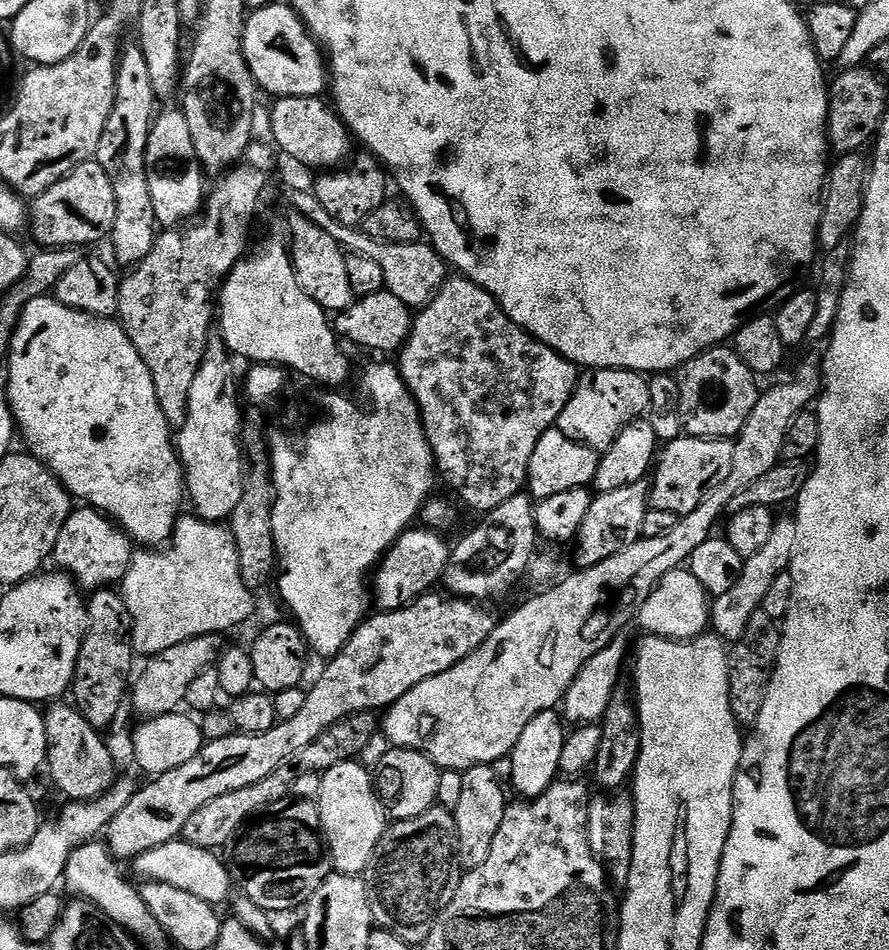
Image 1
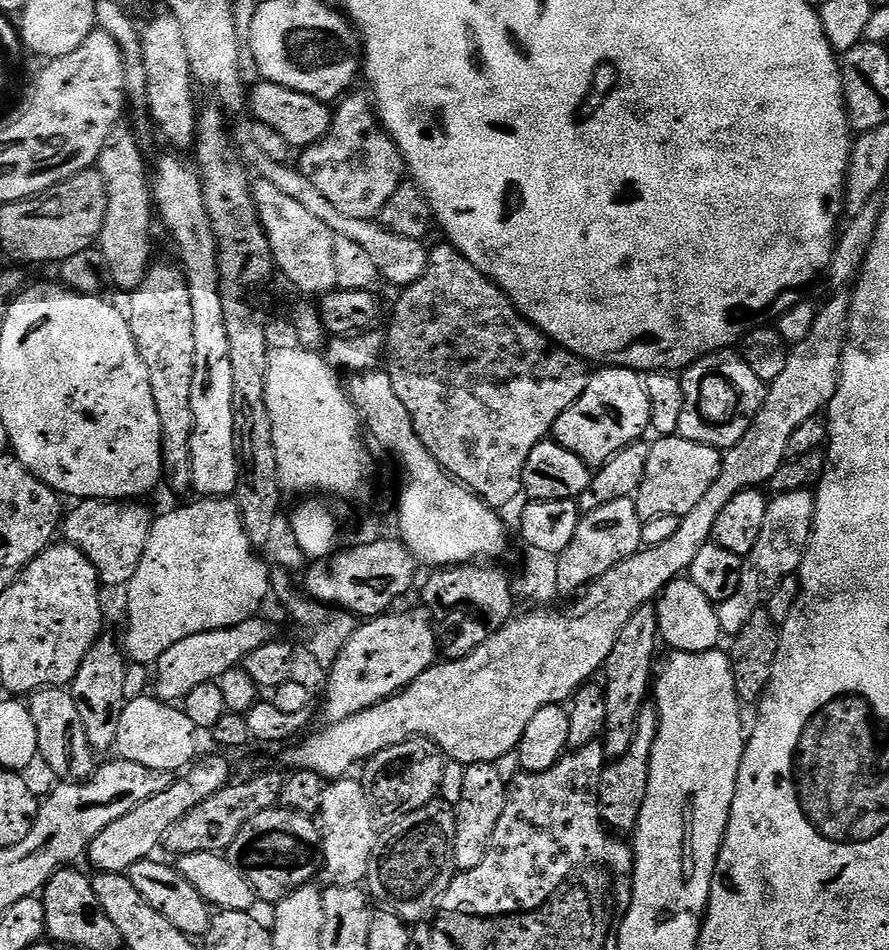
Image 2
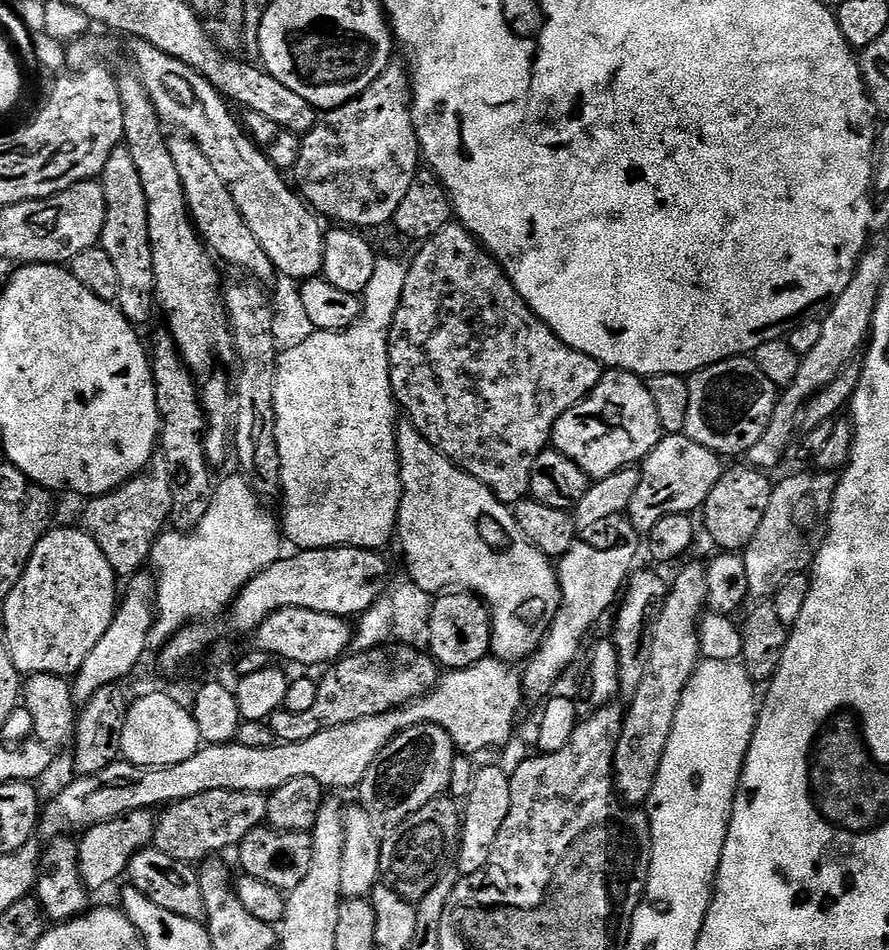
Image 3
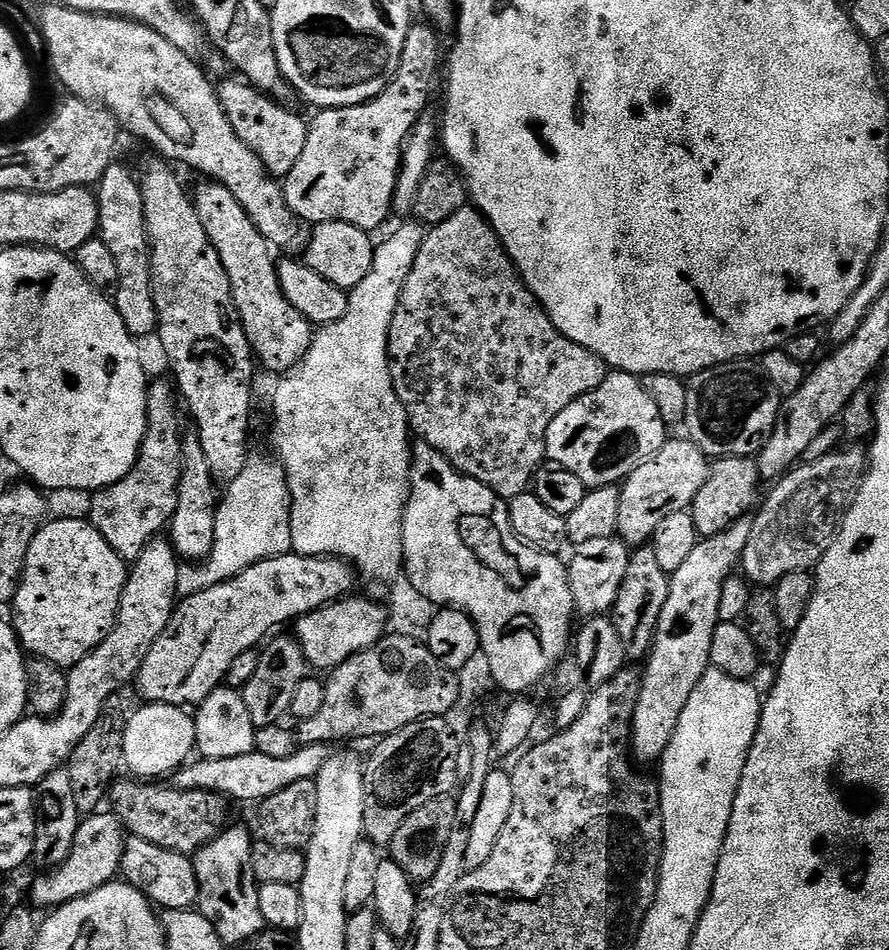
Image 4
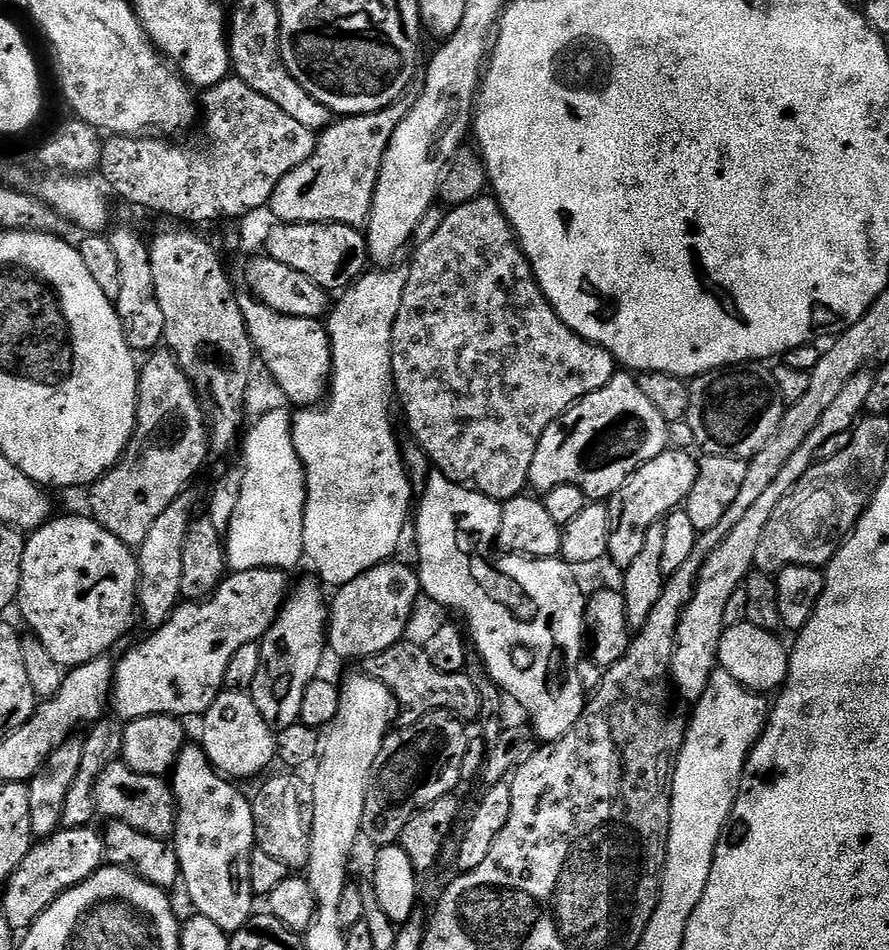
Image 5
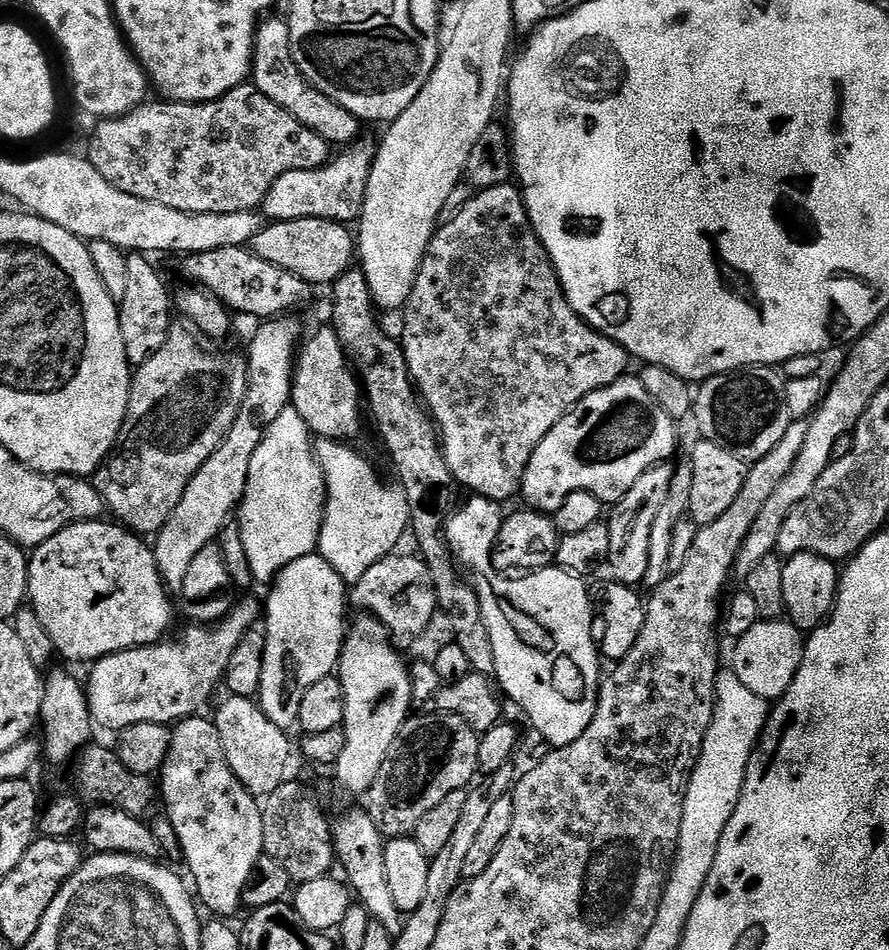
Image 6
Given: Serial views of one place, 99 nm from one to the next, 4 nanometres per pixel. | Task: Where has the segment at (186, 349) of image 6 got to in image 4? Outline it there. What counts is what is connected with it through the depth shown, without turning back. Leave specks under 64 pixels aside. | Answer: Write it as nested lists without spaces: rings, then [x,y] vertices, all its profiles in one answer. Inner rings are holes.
[[[167,379],[160,380],[148,389],[148,425],[136,465],[118,482],[102,488],[91,497],[92,516],[90,523],[114,546],[114,550],[125,562],[138,558],[141,550],[160,532],[169,527],[176,512],[176,491],[180,485],[182,463],[182,431],[176,408],[172,405],[174,388]]]

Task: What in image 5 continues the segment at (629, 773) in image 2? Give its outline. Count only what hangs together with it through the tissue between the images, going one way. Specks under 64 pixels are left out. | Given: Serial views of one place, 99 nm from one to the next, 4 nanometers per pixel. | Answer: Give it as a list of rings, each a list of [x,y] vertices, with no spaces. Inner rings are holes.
[[[865,370],[857,376],[852,376],[850,382],[842,386],[838,398],[834,398],[833,404],[826,409],[826,414],[818,418],[818,426],[810,430],[810,438],[806,438],[806,442],[802,442],[802,446],[794,450],[793,456],[786,461],[786,466],[782,466],[778,478],[774,478],[773,484],[751,504],[749,512],[739,520],[738,526],[734,526],[734,530],[730,530],[730,534],[726,534],[722,543],[705,558],[700,577],[696,579],[692,601],[680,619],[676,631],[676,653],[672,655],[670,680],[675,691],[676,688],[680,691],[682,699],[689,702],[700,700],[708,685],[708,679],[713,672],[717,671],[716,651],[726,627],[727,603],[756,568],[758,542],[762,542],[762,530],[766,530],[766,522],[770,522],[770,514],[774,514],[774,506],[778,506],[778,502],[782,502],[782,498],[786,498],[790,490],[794,490],[794,486],[803,478],[806,470],[810,470],[813,464],[817,463],[816,451],[818,446],[822,446],[822,442],[834,438],[834,434],[852,431],[864,412],[872,377],[873,373]]]

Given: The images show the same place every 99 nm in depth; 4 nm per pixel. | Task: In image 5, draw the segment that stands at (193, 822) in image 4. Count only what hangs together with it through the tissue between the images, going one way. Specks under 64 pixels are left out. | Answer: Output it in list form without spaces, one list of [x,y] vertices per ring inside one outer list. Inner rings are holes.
[[[110,762],[96,779],[96,810],[101,817],[108,816],[118,822],[126,822],[126,826],[134,826],[142,834],[157,836],[159,840],[168,840],[176,831],[178,819],[178,805],[176,795],[172,793],[171,783],[164,780],[160,774],[153,774],[148,770],[137,770],[123,762]]]

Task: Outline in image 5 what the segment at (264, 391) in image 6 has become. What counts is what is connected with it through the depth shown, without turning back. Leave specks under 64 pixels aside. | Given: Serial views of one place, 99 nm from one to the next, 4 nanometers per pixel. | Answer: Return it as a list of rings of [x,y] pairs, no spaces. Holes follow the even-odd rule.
[[[191,491],[182,493],[177,500],[170,502],[162,514],[158,514],[158,522],[150,526],[150,534],[138,545],[140,562],[140,586],[138,589],[138,608],[142,620],[149,624],[149,629],[160,628],[171,618],[181,603],[182,597],[182,554],[186,543],[186,534],[190,530],[196,508],[196,500]]]

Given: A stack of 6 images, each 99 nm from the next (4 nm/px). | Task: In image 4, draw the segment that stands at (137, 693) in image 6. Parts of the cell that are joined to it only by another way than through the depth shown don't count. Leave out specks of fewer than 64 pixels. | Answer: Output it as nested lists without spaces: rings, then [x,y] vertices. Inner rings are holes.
[[[289,554],[258,562],[226,582],[195,592],[193,596],[183,597],[172,611],[170,626],[166,626],[158,642],[150,646],[136,673],[134,688],[145,696],[143,699],[149,704],[199,706],[214,689],[227,681],[230,662],[234,662],[238,654],[246,654],[246,650],[263,645],[277,631],[275,628],[279,624],[284,624],[287,620],[295,622],[314,610],[325,608],[336,600],[343,600],[353,591],[352,583],[355,580],[358,580],[358,576],[353,565],[347,560],[339,560],[337,556]]]

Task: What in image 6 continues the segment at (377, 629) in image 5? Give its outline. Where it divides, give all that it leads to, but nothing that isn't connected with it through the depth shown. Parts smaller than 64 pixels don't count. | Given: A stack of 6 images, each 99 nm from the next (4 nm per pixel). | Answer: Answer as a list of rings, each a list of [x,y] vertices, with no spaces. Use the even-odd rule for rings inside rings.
[[[416,554],[413,556],[400,555],[387,556],[374,566],[370,566],[370,570],[362,574],[360,581],[351,585],[350,604],[353,609],[355,607],[364,608],[360,610],[375,616],[384,625],[393,648],[408,650],[414,640],[433,623],[438,609],[436,591],[423,559]]]

